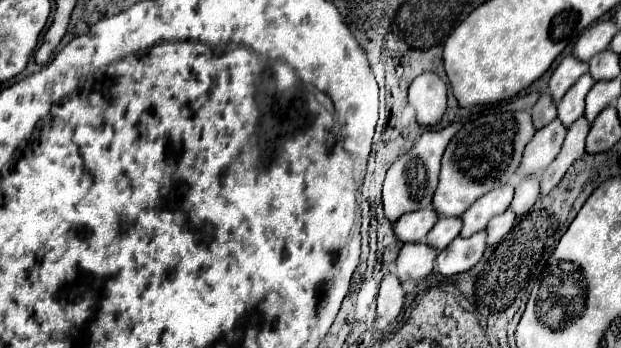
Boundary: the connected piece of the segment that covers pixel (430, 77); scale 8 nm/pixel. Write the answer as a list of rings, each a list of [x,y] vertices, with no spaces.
[[[436,73],[418,75],[408,91],[408,101],[416,109],[416,119],[420,125],[434,125],[442,119],[446,111],[448,87]]]

